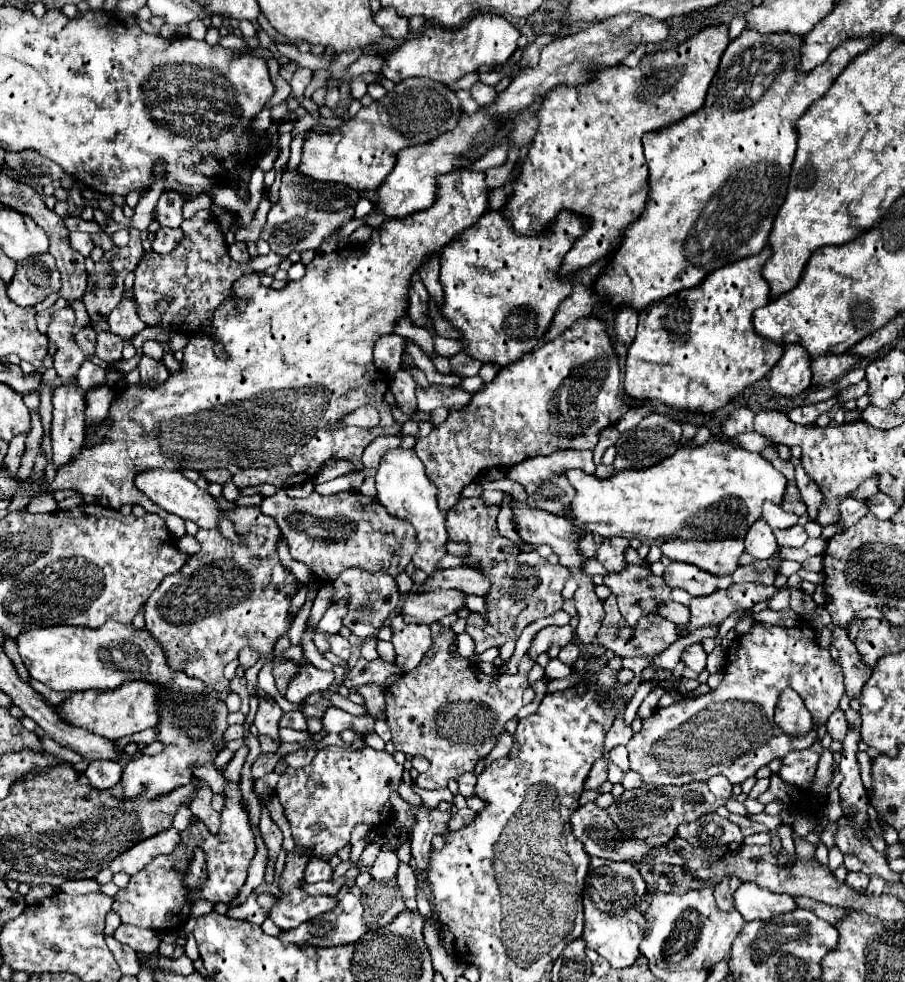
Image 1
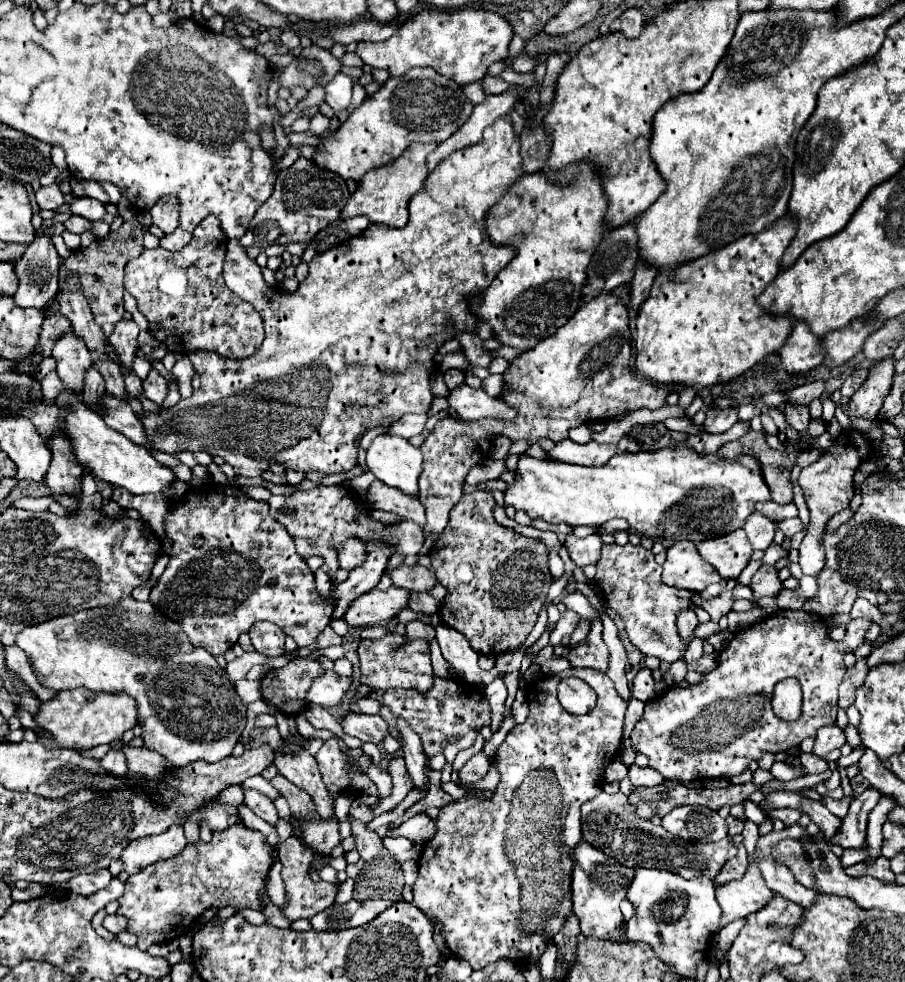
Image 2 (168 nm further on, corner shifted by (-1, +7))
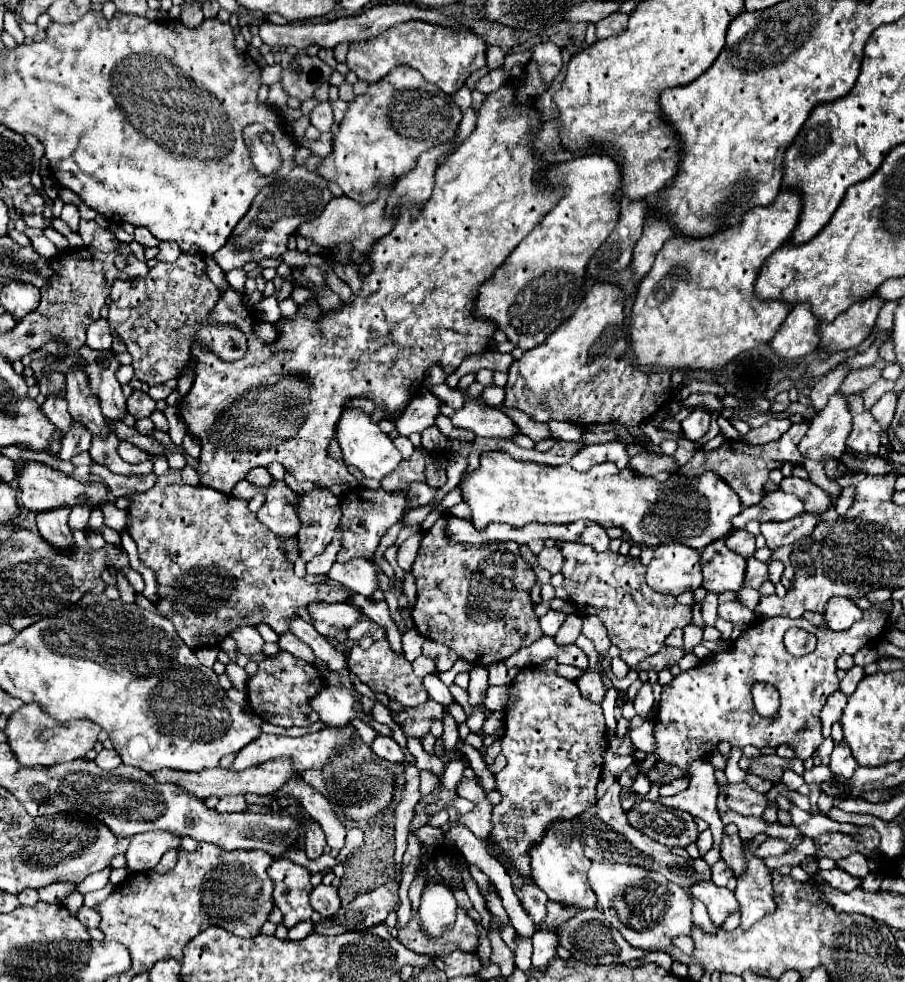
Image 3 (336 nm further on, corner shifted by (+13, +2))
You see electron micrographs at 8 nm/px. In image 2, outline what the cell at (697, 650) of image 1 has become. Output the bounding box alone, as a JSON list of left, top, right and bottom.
[594,544,692,662]

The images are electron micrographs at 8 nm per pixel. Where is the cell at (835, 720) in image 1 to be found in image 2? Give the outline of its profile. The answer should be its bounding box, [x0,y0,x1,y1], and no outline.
[812,724,846,758]

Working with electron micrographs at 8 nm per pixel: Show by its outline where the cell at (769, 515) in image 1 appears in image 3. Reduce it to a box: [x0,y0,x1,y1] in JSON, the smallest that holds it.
[734,491,804,529]

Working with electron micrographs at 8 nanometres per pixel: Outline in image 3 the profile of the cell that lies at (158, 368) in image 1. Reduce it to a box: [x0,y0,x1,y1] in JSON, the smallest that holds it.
[128,391,156,419]

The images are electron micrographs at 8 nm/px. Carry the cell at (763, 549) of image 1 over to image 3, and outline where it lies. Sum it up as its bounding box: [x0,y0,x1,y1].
[726,529,756,559]

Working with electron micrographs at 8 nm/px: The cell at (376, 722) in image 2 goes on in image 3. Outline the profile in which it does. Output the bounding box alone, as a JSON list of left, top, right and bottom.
[372,737,416,765]

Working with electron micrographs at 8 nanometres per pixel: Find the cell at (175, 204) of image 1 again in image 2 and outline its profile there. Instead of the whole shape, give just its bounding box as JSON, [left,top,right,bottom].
[150,196,178,234]

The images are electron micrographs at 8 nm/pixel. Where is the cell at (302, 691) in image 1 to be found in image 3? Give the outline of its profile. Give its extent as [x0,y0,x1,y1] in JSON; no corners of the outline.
[310,687,374,725]

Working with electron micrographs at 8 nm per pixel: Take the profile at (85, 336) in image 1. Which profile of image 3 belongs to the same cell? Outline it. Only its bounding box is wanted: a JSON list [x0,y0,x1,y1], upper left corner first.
[90,433,152,475]

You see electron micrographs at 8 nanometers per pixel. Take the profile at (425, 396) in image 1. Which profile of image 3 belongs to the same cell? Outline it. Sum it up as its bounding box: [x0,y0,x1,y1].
[452,401,518,439]

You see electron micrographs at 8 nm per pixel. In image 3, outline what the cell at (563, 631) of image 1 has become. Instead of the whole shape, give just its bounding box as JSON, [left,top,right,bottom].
[540,609,566,637]

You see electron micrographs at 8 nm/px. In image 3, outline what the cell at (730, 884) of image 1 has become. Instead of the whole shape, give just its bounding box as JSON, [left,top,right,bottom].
[712,859,734,887]

